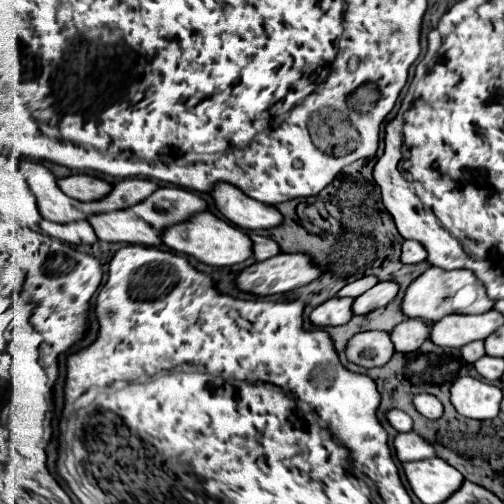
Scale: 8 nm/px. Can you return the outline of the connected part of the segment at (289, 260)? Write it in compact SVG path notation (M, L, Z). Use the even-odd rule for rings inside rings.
M277 254L265 262L255 262L239 278L237 286L257 296L281 294L299 286L307 286L321 278L321 268L309 254Z

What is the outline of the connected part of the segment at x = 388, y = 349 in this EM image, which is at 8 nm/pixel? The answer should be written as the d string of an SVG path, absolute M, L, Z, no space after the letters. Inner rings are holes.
M383 330L361 332L347 344L347 358L363 368L383 366L393 354L395 346L391 342L391 336Z

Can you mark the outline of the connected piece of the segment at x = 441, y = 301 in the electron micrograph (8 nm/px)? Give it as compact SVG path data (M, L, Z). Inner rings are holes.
M429 268L407 288L401 308L409 318L423 318L429 322L437 322L449 314L483 314L491 310L493 304L495 302L487 296L483 282L473 272Z

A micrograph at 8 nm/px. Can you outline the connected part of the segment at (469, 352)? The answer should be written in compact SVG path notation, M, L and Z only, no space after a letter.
M483 342L465 344L465 346L461 348L461 354L463 354L463 358L465 358L469 364L473 364L473 362L477 362L481 356L485 356L485 344L483 344Z

